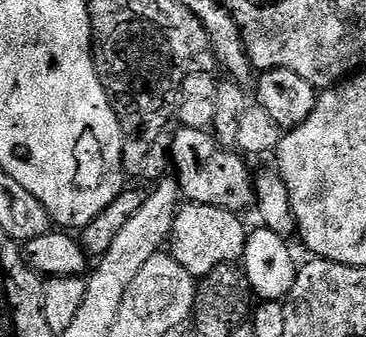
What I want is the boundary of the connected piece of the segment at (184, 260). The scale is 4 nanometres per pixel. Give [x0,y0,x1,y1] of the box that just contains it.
[171,203,249,279]

